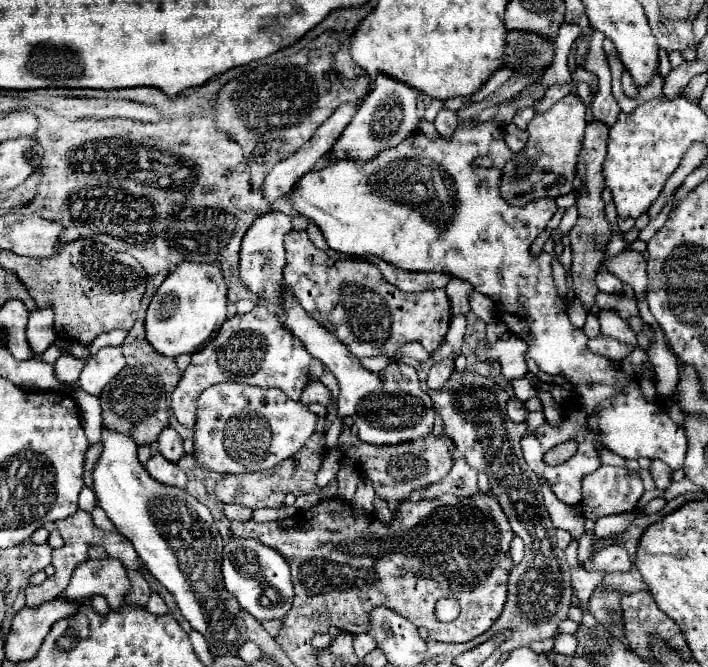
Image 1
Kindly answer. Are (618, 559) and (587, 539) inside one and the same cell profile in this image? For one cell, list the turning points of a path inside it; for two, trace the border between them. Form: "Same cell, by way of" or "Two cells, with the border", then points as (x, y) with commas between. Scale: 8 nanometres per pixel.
Two cells, with the border (583, 565), (584, 562), (587, 560), (587, 557), (593, 554), (593, 551)

